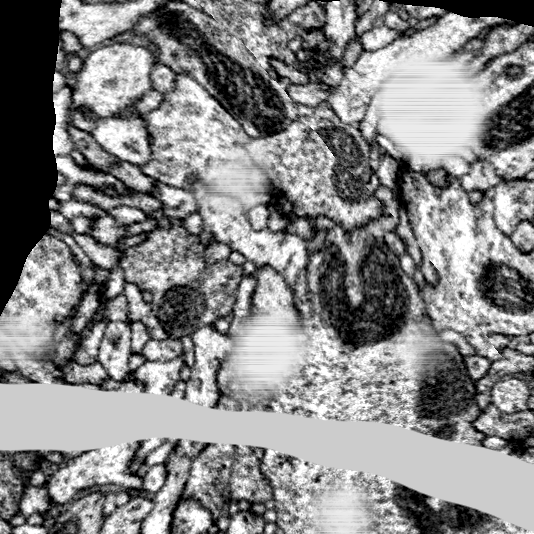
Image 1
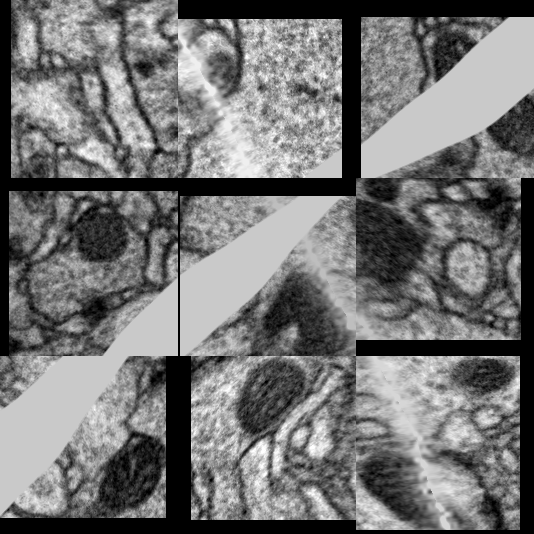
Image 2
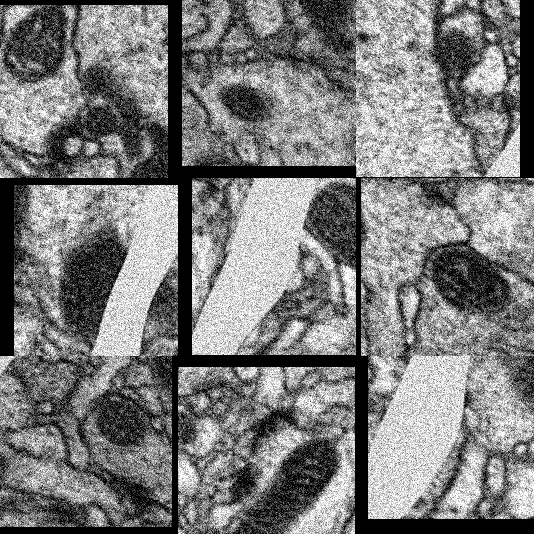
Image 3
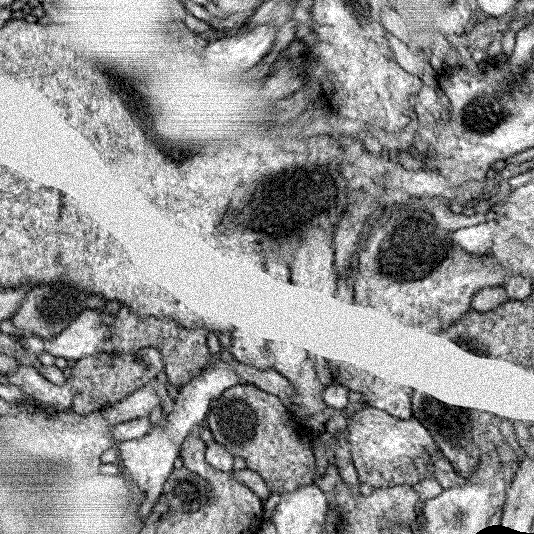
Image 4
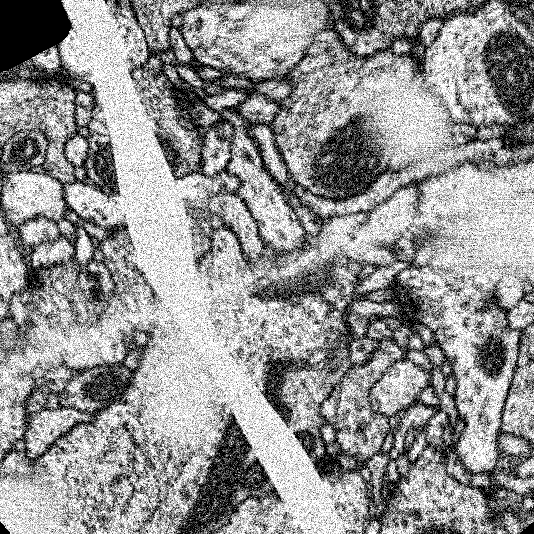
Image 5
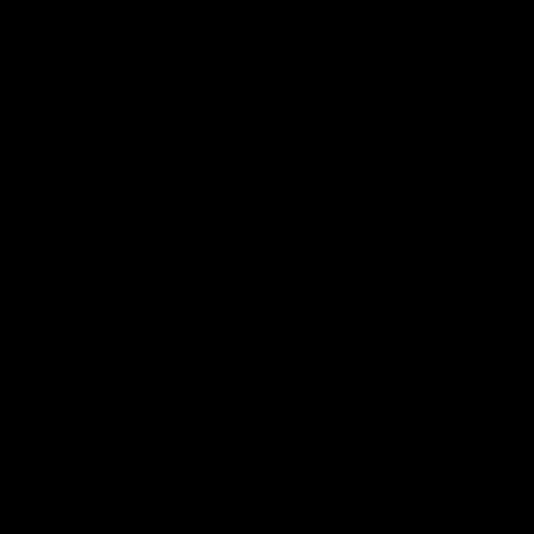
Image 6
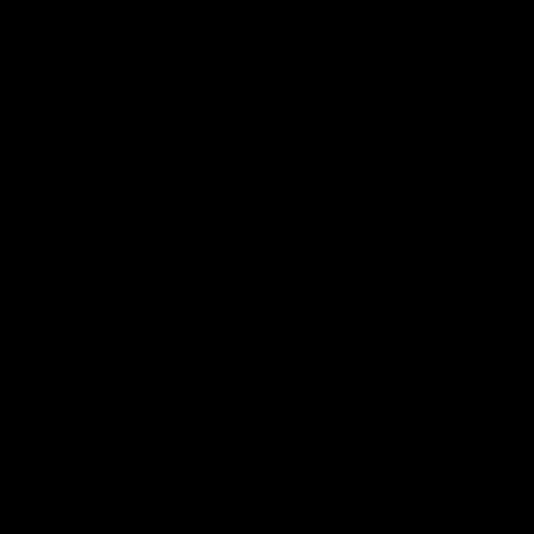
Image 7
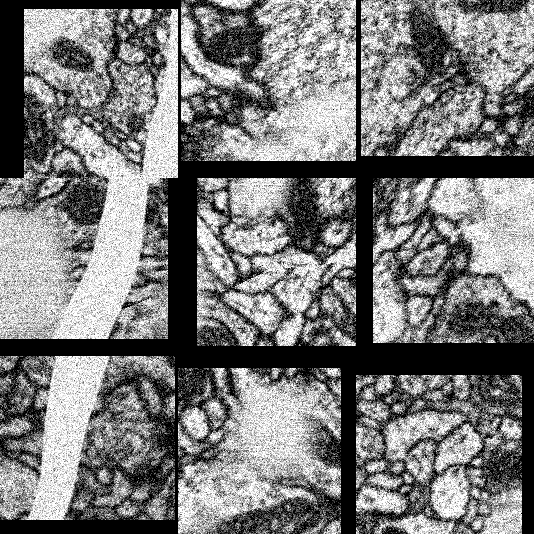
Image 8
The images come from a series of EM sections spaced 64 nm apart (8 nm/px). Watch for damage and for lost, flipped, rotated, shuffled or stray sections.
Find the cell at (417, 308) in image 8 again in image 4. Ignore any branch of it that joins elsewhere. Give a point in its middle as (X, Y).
(396, 24)

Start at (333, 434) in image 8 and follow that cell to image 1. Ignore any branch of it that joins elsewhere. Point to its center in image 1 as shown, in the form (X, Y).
(517, 122)

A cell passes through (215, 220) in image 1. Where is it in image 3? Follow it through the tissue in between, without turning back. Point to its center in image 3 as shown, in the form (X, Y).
(56, 480)

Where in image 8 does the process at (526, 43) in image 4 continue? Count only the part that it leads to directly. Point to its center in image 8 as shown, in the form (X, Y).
(391, 503)

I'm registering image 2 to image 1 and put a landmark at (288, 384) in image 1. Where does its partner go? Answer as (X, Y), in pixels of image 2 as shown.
(208, 203)

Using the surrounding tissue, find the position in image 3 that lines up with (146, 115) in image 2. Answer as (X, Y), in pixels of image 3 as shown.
(445, 489)

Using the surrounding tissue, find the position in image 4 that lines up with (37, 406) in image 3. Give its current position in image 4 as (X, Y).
(211, 338)

